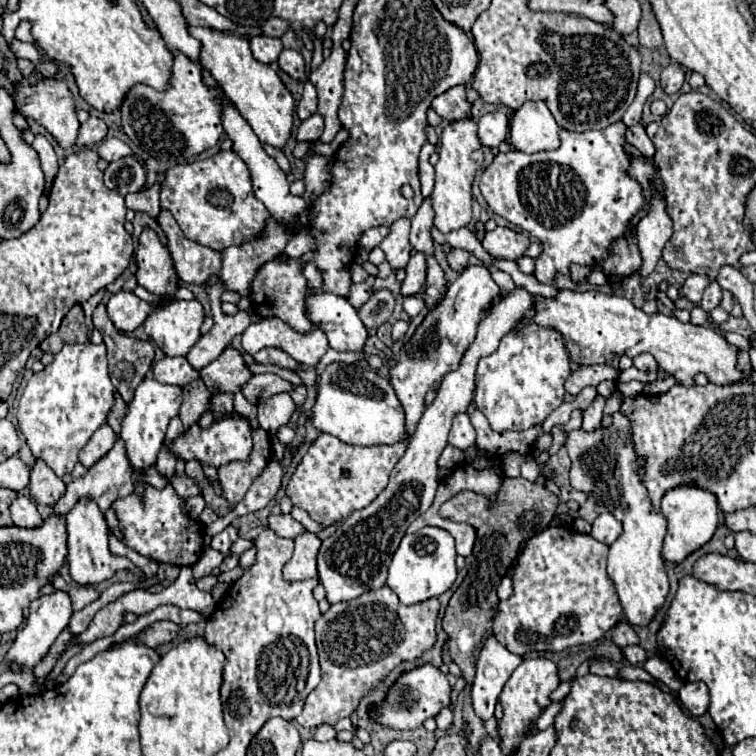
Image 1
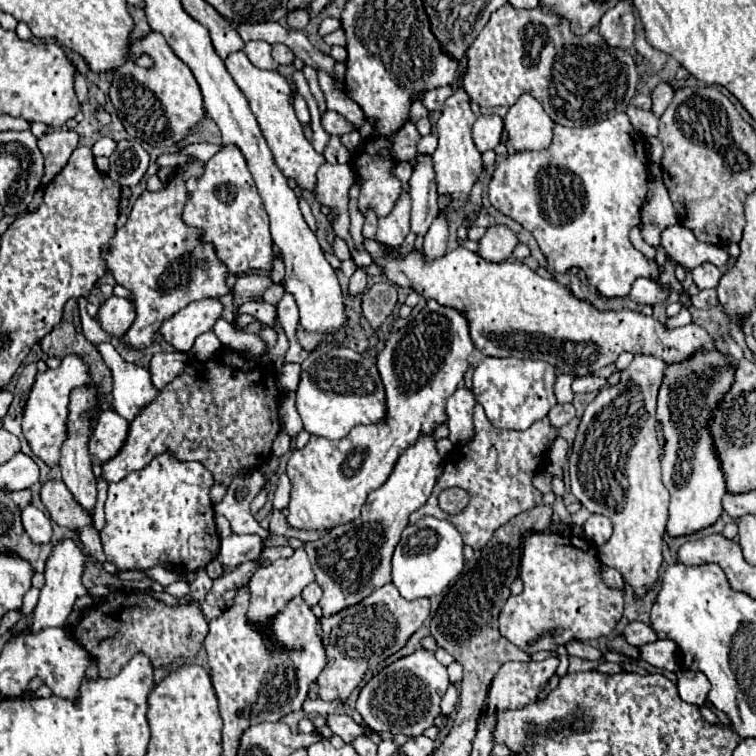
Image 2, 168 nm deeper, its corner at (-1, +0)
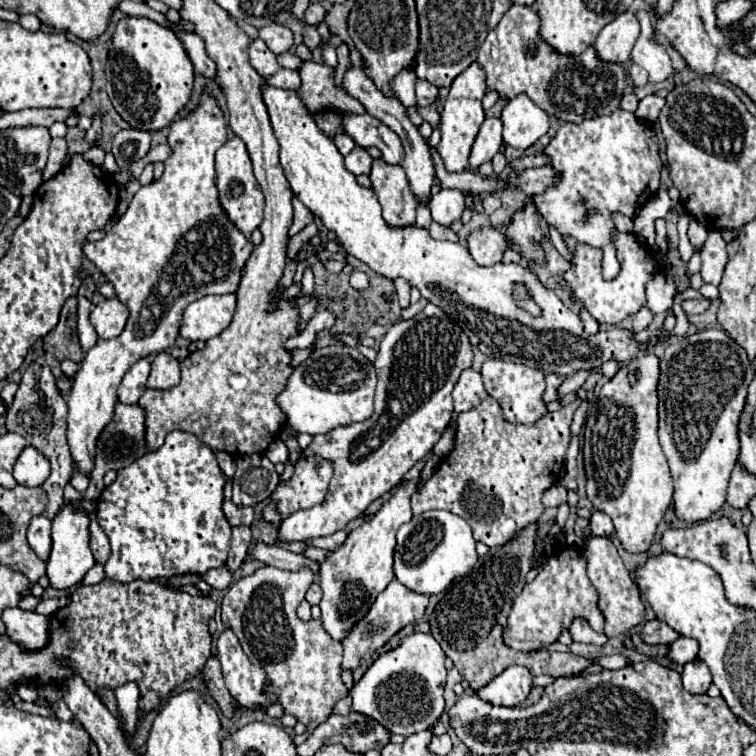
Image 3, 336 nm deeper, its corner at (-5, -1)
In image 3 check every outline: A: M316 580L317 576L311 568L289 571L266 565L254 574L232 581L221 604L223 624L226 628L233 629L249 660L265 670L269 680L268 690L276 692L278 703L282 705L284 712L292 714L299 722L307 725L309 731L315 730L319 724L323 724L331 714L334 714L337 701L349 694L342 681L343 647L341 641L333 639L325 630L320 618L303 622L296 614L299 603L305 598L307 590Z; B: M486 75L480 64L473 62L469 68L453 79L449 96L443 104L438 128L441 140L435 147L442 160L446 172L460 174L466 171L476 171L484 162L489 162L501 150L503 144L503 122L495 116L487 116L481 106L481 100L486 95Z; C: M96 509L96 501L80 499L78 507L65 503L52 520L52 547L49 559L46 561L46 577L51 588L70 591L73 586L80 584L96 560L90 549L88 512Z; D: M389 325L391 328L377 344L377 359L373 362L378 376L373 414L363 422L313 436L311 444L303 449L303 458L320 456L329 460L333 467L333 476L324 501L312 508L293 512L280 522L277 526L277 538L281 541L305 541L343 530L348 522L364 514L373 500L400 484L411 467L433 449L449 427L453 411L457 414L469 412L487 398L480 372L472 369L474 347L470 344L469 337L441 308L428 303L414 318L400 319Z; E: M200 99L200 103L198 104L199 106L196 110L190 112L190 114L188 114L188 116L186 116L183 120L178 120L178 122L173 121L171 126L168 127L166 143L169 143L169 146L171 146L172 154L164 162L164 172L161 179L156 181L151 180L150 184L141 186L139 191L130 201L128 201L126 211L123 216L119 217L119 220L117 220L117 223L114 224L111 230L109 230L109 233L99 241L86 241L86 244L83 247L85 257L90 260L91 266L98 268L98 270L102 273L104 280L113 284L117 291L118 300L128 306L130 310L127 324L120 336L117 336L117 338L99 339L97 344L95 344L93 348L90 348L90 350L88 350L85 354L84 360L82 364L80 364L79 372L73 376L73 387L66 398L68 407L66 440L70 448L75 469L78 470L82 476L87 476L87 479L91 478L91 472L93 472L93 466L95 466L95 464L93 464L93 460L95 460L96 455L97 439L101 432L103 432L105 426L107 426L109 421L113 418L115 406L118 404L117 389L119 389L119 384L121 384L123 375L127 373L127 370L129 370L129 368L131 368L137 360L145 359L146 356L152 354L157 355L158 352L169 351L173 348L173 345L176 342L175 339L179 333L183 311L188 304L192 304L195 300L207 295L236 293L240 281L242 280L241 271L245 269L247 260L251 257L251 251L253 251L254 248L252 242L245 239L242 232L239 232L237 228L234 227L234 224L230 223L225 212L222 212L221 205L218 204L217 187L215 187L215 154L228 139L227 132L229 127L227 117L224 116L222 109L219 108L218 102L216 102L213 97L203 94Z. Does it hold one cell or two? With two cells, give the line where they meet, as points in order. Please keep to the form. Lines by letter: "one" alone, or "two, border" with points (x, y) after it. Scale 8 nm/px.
A: one
B: two, border (485, 116), (479, 126), (468, 155), (470, 169)
C: one
D: two, border (471, 368), (467, 368), (458, 377), (453, 386), (451, 398), (454, 410)
E: one

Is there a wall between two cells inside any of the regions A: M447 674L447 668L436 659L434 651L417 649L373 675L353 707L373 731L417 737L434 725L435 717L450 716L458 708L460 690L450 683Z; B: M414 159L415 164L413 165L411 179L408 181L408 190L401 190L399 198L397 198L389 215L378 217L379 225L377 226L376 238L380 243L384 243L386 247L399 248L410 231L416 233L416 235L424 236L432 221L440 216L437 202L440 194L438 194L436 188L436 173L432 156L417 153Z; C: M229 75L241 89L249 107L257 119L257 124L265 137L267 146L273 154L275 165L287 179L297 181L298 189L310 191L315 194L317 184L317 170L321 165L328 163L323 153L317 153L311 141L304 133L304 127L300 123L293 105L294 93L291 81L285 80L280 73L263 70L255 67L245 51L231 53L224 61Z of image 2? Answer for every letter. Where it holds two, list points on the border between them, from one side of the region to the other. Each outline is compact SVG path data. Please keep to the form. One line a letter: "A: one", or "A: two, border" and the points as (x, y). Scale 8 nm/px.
A: two, border (450, 683), (440, 700), (441, 714)
B: two, border (408, 190), (407, 194), (411, 202), (409, 213), (410, 230)
C: one

